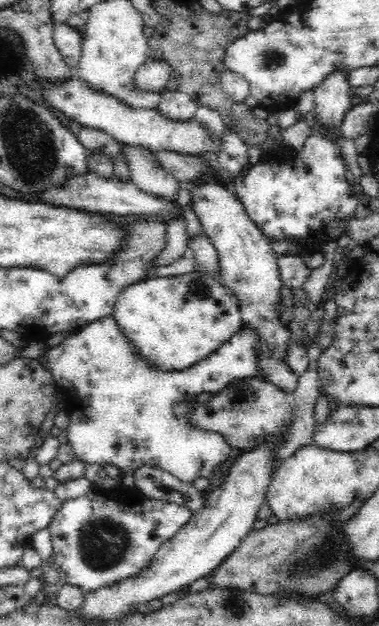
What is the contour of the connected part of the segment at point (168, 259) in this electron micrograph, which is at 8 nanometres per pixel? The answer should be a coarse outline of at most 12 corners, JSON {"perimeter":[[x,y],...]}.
{"perimeter":[[187,221],[166,222],[166,249],[153,267],[165,267],[188,251]]}

